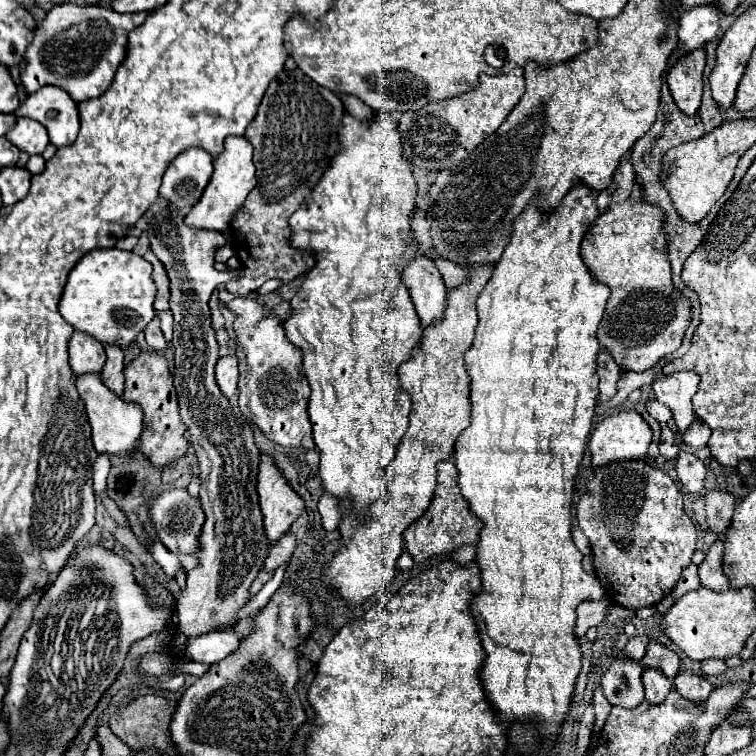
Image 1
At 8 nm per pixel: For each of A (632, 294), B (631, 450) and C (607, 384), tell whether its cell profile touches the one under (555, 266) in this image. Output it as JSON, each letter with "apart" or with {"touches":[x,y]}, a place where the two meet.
{"A":{"touches":[594,280]},"B":{"touches":[589,437]},"C":{"touches":[597,376]}}

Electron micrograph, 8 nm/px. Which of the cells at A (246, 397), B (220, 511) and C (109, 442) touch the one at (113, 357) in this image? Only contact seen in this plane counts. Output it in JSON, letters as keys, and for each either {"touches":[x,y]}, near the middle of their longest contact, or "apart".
{"A":"apart","B":"apart","C":{"touches":[108,387]}}

